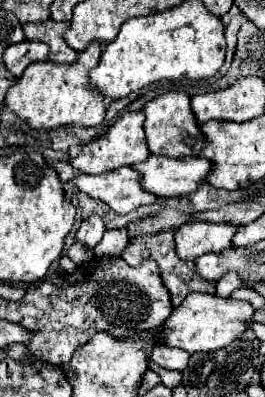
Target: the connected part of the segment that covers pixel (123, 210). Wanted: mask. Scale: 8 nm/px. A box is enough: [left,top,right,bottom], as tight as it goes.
[70,166,156,214]

